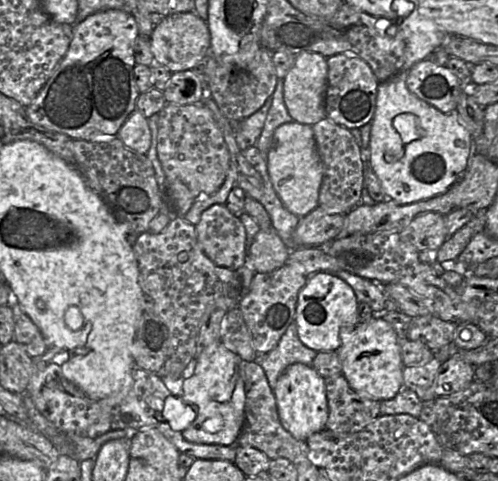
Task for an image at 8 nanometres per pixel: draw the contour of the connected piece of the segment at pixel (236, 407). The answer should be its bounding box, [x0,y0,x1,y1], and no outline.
[181,341,249,446]

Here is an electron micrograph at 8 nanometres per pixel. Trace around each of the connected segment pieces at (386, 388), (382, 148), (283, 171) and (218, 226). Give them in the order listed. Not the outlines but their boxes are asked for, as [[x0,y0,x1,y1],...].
[[338,316,404,400],[369,69,474,204],[268,121,323,217],[195,204,247,271]]

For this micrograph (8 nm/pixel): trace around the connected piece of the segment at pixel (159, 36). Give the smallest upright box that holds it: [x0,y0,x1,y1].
[149,12,211,73]

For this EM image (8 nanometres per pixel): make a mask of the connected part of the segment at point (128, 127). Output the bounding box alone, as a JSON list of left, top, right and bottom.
[117,108,151,154]

